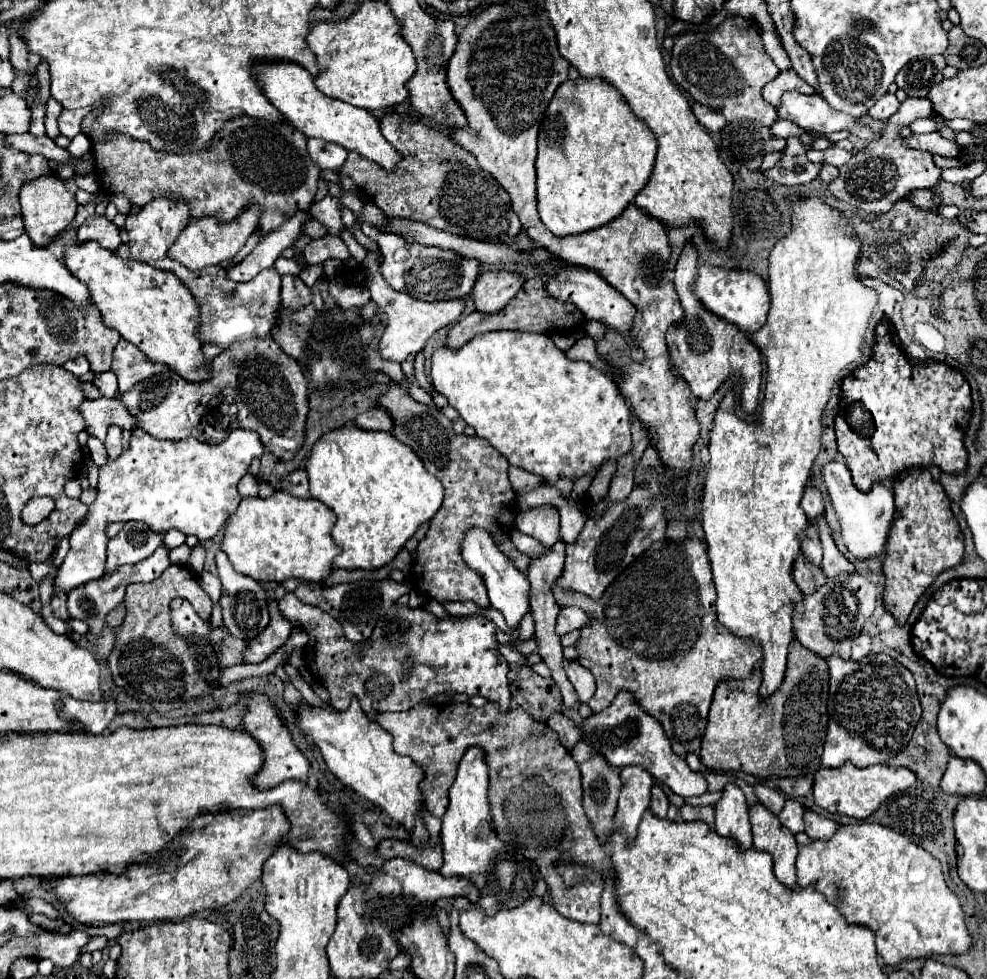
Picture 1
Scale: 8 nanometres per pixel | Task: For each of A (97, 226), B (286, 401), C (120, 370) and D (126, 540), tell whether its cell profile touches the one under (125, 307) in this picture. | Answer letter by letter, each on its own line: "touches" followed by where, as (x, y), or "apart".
A: touches (100, 244)
B: touches (188, 379)
C: touches (144, 353)
D: apart

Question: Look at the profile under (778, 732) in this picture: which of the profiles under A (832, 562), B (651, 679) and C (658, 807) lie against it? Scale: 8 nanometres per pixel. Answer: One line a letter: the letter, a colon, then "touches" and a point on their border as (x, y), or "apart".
A: apart
B: touches (711, 702)
C: apart

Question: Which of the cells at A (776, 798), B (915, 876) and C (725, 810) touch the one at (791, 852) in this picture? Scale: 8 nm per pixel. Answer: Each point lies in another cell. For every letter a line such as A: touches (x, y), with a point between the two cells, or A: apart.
A: touches (767, 808)
B: touches (796, 867)
C: touches (750, 826)

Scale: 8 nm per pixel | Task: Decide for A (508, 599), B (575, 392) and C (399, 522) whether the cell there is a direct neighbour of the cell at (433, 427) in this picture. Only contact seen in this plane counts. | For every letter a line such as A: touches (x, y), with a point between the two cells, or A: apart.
A: touches (471, 566)
B: touches (495, 449)
C: touches (425, 469)

